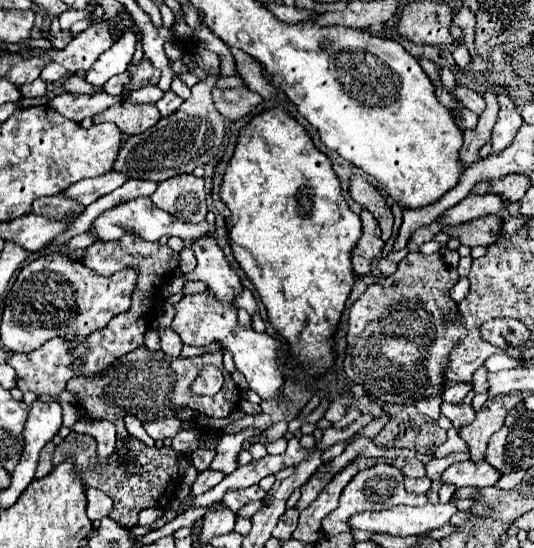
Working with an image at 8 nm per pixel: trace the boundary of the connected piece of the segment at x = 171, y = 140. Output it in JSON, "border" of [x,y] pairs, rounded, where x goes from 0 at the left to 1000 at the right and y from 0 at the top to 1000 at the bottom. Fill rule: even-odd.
{"border":[[[390,137],[382,148],[360,159],[360,173],[337,192],[330,206],[307,214],[292,224],[292,232],[243,250],[228,261],[213,308],[243,319],[243,327],[277,327],[277,330],[307,330],[330,319],[360,316],[367,305],[386,301],[404,286],[408,272],[419,261],[419,214],[404,203],[397,188],[397,162],[408,141]]]}

